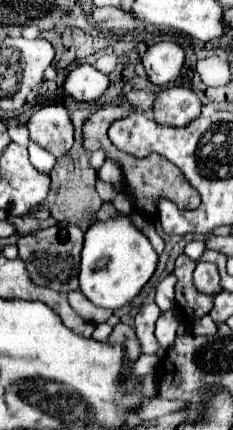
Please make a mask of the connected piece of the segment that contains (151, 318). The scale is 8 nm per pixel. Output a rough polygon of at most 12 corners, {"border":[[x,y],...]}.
{"border":[[155,302],[142,305],[136,333],[142,353],[164,357],[154,336],[161,311]]}

